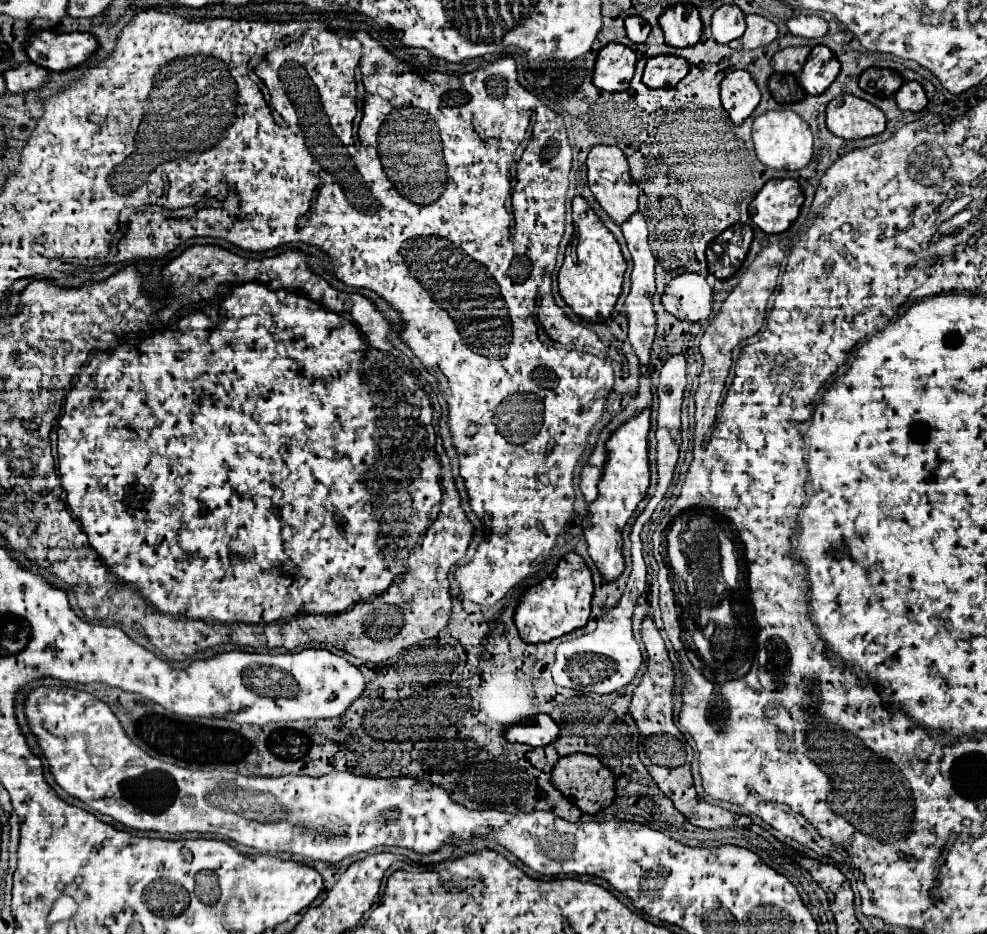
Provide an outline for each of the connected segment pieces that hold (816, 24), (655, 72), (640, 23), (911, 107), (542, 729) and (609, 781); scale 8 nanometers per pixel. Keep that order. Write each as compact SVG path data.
M800 15L788 21L788 29L792 35L812 39L812 37L824 37L828 31L828 23L816 15Z
M660 55L660 57L652 57L646 63L644 69L644 77L642 81L650 87L650 89L670 89L676 87L680 79L686 77L688 73L688 61L674 57L674 55Z
M628 17L626 19L626 33L628 39L634 43L644 43L644 39L650 35L652 27L648 25L648 21L640 19L640 17Z
M908 81L904 83L896 95L894 95L896 103L900 109L906 109L906 111L922 111L926 107L926 93L922 89L922 85L918 81Z
M536 715L512 727L506 737L508 741L528 743L532 747L546 747L560 737L560 727L550 715Z
M574 753L568 757L562 757L556 767L552 769L552 783L556 783L556 787L570 799L574 801L584 813L596 815L598 811L606 809L608 805L612 805L612 801L616 799L616 777L614 773L604 767L600 763L598 757L594 755L586 755L586 753Z

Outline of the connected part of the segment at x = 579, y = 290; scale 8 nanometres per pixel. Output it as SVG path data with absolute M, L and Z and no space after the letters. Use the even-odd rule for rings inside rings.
M574 197L574 241L566 249L564 265L558 273L560 295L572 311L590 323L604 323L618 301L622 291L622 277L626 271L626 261L622 257L620 245L614 235L602 225L598 215L590 209L584 197Z

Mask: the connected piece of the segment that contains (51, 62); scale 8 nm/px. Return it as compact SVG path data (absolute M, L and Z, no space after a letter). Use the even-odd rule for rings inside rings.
M38 31L28 39L26 53L32 63L62 73L74 69L88 61L100 43L90 33L52 33L52 31Z

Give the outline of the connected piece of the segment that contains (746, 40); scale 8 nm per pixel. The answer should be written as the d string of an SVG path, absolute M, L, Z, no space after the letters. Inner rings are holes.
M746 15L746 33L732 41L730 47L732 49L744 49L744 47L764 47L764 45L770 45L774 39L778 37L778 27L766 19L766 17L760 17L760 15Z

